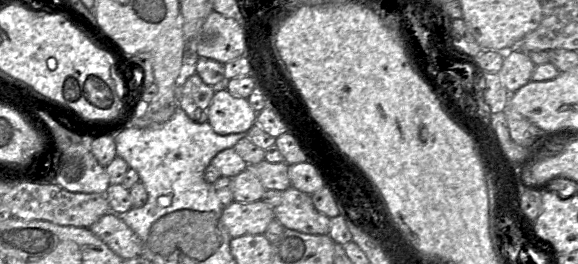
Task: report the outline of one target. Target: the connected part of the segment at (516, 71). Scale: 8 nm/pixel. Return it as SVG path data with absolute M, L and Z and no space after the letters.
M509 50L504 54L499 75L509 94L515 93L531 81L536 65L528 53L521 50Z

